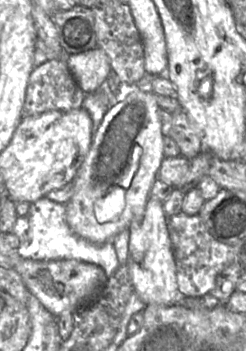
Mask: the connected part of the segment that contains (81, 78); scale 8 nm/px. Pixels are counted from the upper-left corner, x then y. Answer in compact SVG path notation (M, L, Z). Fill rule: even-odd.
M98 47L73 55L65 55L65 63L85 94L96 92L108 79L111 64Z

